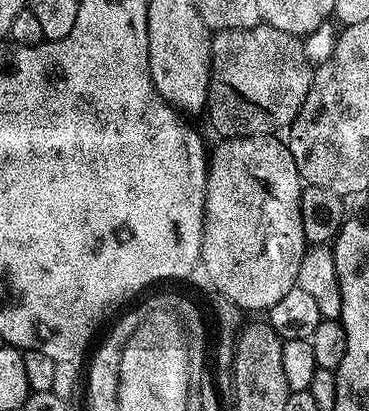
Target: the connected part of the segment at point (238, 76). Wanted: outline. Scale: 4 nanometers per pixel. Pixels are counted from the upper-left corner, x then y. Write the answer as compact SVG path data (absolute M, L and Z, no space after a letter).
M263 23L252 29L222 29L212 37L206 118L217 138L276 135L290 128L310 95L314 72L304 44L293 33Z

